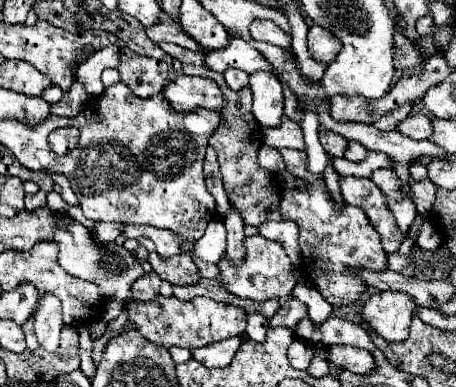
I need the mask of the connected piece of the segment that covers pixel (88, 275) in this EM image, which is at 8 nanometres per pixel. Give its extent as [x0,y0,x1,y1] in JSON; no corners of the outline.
[54,221,144,301]

